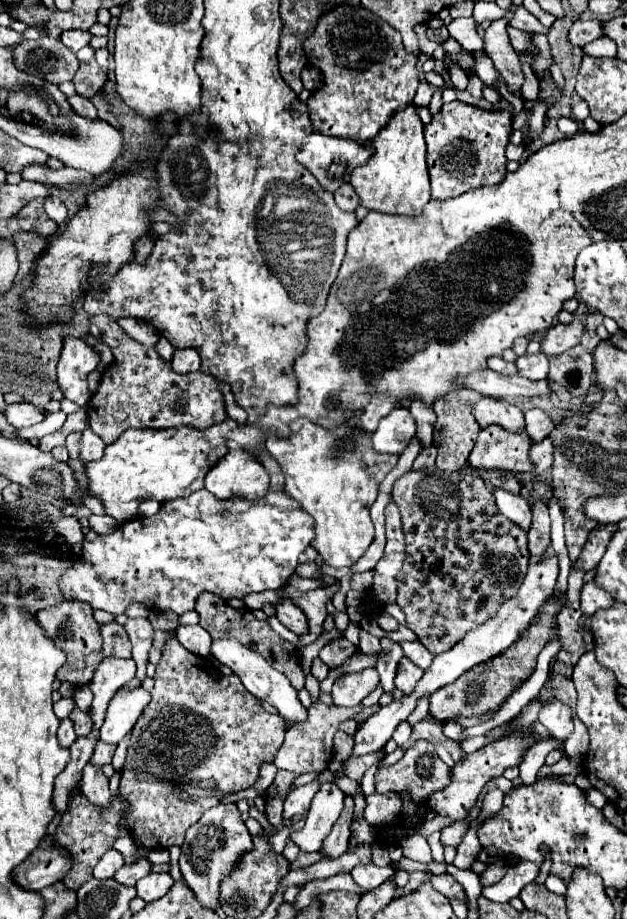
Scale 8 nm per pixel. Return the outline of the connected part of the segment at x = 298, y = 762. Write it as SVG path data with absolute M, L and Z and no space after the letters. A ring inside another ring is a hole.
M317 699L309 707L309 721L305 721L305 725L295 725L287 731L285 741L283 741L281 749L277 751L277 757L273 759L273 763L279 769L291 771L295 775L303 775L303 773L311 773L311 771L325 771L327 763L331 759L333 735L337 733L337 725L345 719L351 719L359 711L361 711L361 707L353 707L353 709L335 707L335 705L325 705L321 699Z

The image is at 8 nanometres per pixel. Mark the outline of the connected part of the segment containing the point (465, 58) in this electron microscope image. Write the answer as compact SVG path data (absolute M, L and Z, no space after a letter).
M461 51L461 53L445 53L443 63L445 63L447 69L449 69L453 63L457 63L467 75L473 75L473 73L475 73L475 59L473 59L471 53L465 53L465 51Z

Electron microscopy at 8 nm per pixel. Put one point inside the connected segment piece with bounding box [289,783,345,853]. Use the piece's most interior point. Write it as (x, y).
(327, 804)

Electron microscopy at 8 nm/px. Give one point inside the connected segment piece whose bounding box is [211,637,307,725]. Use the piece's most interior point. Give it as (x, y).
(260, 679)

